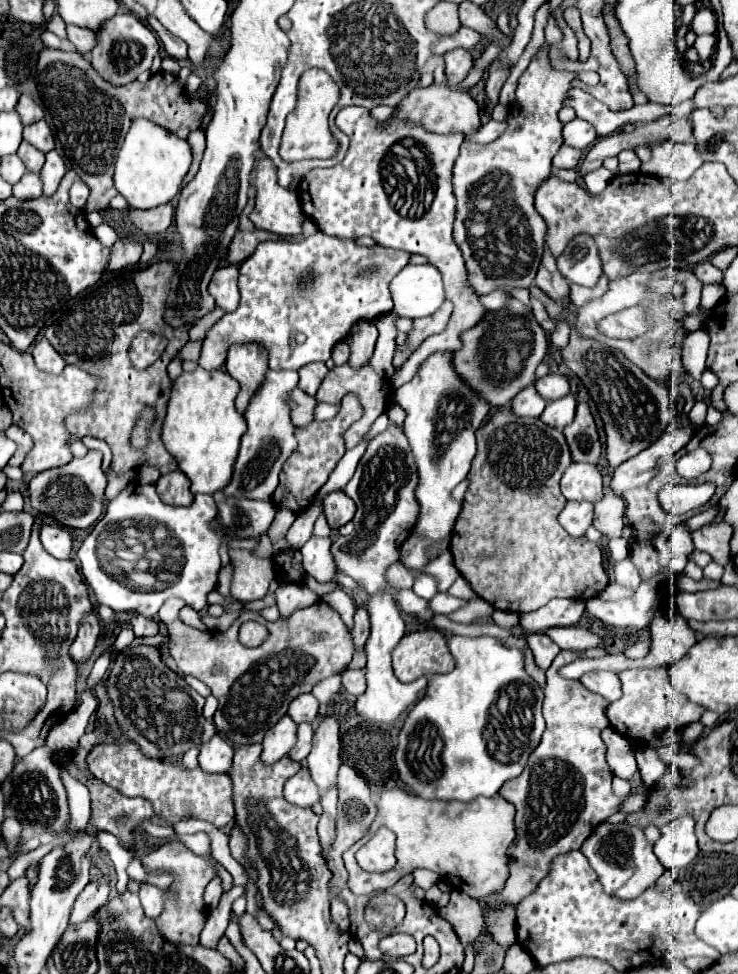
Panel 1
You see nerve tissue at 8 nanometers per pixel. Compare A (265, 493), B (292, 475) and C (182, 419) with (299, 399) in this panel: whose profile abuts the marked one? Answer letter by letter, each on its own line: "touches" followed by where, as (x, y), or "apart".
A: touches (290, 407)
B: touches (306, 425)
C: apart

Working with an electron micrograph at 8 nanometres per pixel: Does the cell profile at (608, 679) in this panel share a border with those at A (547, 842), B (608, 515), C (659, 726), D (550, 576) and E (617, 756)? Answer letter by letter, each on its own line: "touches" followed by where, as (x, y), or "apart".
A: touches (593, 691)
B: apart
C: touches (621, 689)
D: apart
E: apart

